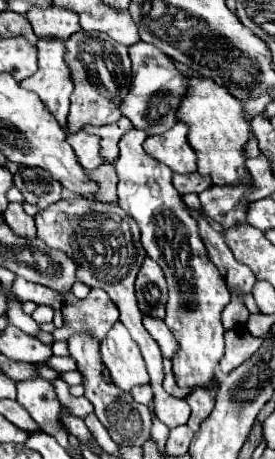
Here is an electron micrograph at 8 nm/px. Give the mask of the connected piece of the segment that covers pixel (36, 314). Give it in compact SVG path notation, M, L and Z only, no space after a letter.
M38 305L31 316L38 324L50 323L53 322L54 311L51 307Z

